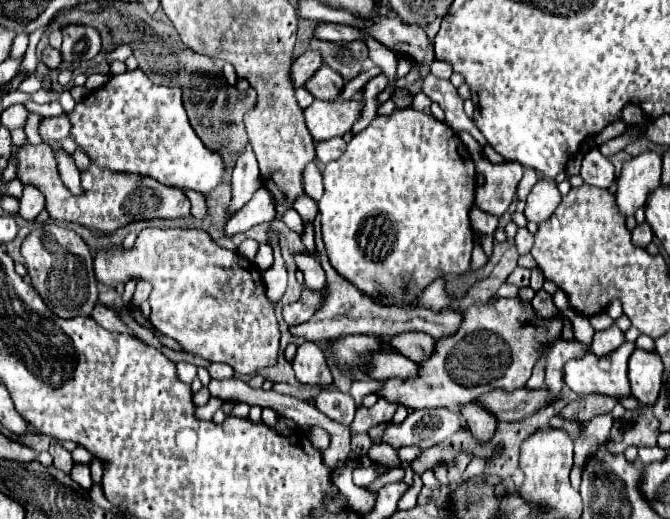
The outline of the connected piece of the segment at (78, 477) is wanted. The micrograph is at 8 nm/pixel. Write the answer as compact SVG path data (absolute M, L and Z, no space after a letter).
M76 464L74 468L72 468L72 474L70 474L70 478L78 484L78 486L82 486L84 490L90 490L92 488L92 476L90 476L90 468L88 466L82 466L82 464Z

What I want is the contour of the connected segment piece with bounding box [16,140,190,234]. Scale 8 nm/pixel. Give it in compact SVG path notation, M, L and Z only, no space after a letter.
M28 140L16 150L16 178L22 186L38 188L46 198L46 210L52 220L74 222L86 226L90 230L100 230L104 234L112 234L118 228L136 222L136 220L152 220L152 218L182 218L190 212L190 200L178 188L168 188L150 176L136 176L124 172L112 172L110 168L102 168L94 162L86 170L80 172L80 182L84 192L80 196L70 194L70 190L60 180L56 148L48 142L30 144Z

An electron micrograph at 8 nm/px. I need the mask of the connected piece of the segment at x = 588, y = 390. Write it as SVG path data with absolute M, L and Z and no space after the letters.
M624 342L612 356L584 356L584 360L570 360L564 366L564 380L576 394L602 394L616 400L630 396L630 384L626 378L628 358L636 346Z

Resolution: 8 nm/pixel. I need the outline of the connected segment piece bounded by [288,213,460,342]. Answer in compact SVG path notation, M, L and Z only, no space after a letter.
M320 213L314 222L315 243L319 255L319 260L324 272L326 272L326 282L328 282L328 294L326 302L312 316L312 320L290 326L292 336L300 336L308 342L320 342L320 340L338 340L348 334L368 334L368 336L384 336L392 332L408 332L408 330L418 330L418 332L428 332L434 336L434 340L440 340L440 336L446 336L448 332L456 332L460 326L460 312L456 310L442 310L442 312L432 312L424 306L412 306L412 308L400 308L400 312L394 312L394 308L380 308L380 304L372 304L372 300L366 300L366 296L360 296L360 290L348 280L344 280L332 266L326 256L326 250L322 240Z

